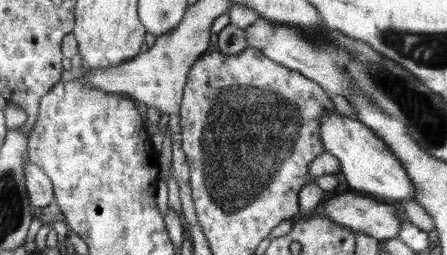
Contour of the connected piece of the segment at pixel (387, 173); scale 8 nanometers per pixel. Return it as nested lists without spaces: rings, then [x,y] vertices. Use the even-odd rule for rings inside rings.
[[[338,112],[326,115],[322,117],[320,138],[324,143],[325,152],[334,155],[341,162],[341,173],[346,176],[348,186],[357,193],[372,193],[372,195],[393,199],[394,202],[402,202],[405,201],[404,199],[414,200],[416,187],[400,159],[362,122],[340,115]]]

